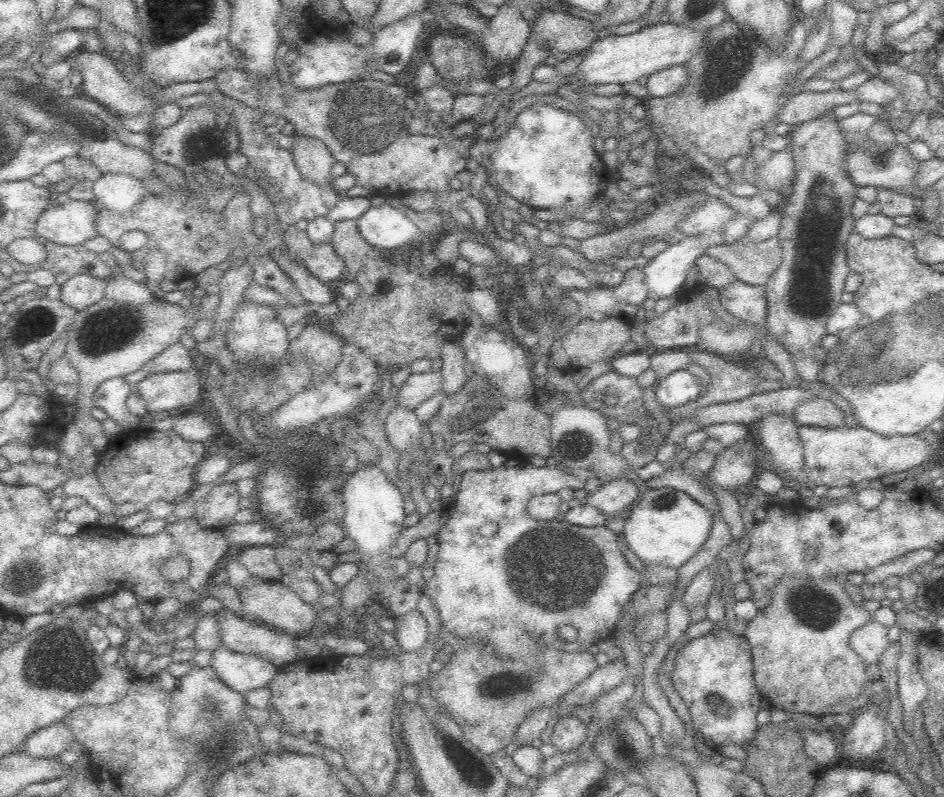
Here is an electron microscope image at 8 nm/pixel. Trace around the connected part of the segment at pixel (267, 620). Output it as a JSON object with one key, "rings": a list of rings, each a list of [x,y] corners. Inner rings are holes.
{"rings":[[[248,577],[245,585],[237,592],[250,619],[255,619],[263,625],[288,635],[292,634],[298,638],[307,637],[317,620],[317,610],[314,605],[304,602],[282,581],[265,581]]]}

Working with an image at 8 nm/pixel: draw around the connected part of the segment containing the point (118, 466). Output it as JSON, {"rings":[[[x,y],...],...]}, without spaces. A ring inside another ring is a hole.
{"rings":[[[136,426],[120,431],[115,437],[110,437],[108,445],[98,452],[95,473],[102,484],[102,491],[114,503],[114,515],[122,520],[137,512],[147,510],[148,504],[158,502],[158,500],[174,504],[189,500],[195,488],[194,468],[202,458],[206,457],[209,450],[208,446],[204,448],[200,442],[184,440],[177,432],[174,432],[174,429],[162,432],[154,428],[144,429]]]}

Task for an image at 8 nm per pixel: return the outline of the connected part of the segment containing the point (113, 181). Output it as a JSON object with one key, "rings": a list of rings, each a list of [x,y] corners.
{"rings":[[[101,174],[93,181],[95,200],[104,209],[122,214],[129,211],[149,190],[130,174]]]}

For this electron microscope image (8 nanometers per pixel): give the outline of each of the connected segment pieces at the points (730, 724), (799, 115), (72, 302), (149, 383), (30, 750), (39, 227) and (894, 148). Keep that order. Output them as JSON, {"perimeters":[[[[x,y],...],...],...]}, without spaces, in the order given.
{"perimeters":[[[[728,629],[708,634],[685,641],[675,658],[674,669],[671,676],[675,692],[678,692],[681,700],[686,704],[690,712],[690,723],[694,726],[698,737],[703,741],[706,749],[715,749],[724,744],[747,744],[759,728],[756,716],[761,710],[762,695],[758,692],[753,679],[752,647],[744,635],[736,635]]],[[[834,88],[829,91],[809,92],[804,89],[794,91],[777,114],[781,122],[797,127],[800,123],[818,118],[836,106],[858,101],[855,89],[844,91]]],[[[75,274],[61,286],[61,302],[76,309],[84,310],[100,302],[105,294],[105,279],[89,274]]],[[[195,368],[188,371],[158,372],[132,385],[132,392],[145,402],[148,412],[176,410],[180,406],[199,404],[206,395],[198,382]]],[[[59,720],[36,730],[24,740],[18,751],[34,757],[58,758],[58,755],[72,744],[75,744],[72,740],[72,731],[66,727],[66,721]]],[[[68,200],[48,207],[36,220],[36,234],[43,242],[79,245],[96,236],[96,210],[88,201]]],[[[865,139],[860,145],[850,145],[845,160],[845,169],[852,182],[858,186],[882,187],[897,191],[904,191],[910,195],[920,197],[923,191],[915,184],[915,174],[920,162],[910,153],[906,145],[884,143],[879,145],[874,141]]]]}

